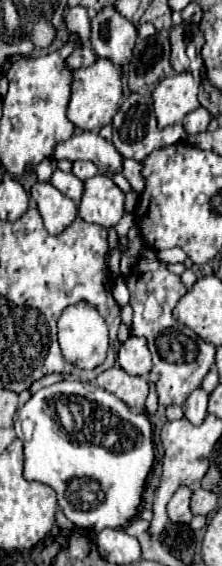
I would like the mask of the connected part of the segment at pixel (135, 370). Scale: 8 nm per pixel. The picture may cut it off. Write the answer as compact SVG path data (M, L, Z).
M131 335L131 337L119 347L117 359L119 359L119 365L121 365L129 375L147 377L149 371L151 371L151 367L153 367L151 351L149 351L149 347L147 347L147 339L137 337L137 335Z

